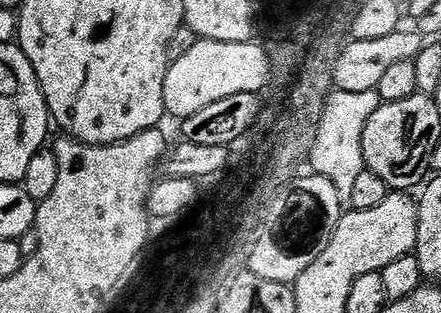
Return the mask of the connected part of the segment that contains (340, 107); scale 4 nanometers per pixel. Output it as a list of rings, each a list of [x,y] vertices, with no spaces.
[[[335,89],[326,101],[321,121],[317,127],[317,136],[310,154],[309,165],[313,173],[320,174],[336,186],[340,196],[341,210],[346,213],[352,210],[353,185],[360,172],[365,169],[363,160],[363,134],[372,113],[381,106],[381,98],[377,91],[344,92]]]

